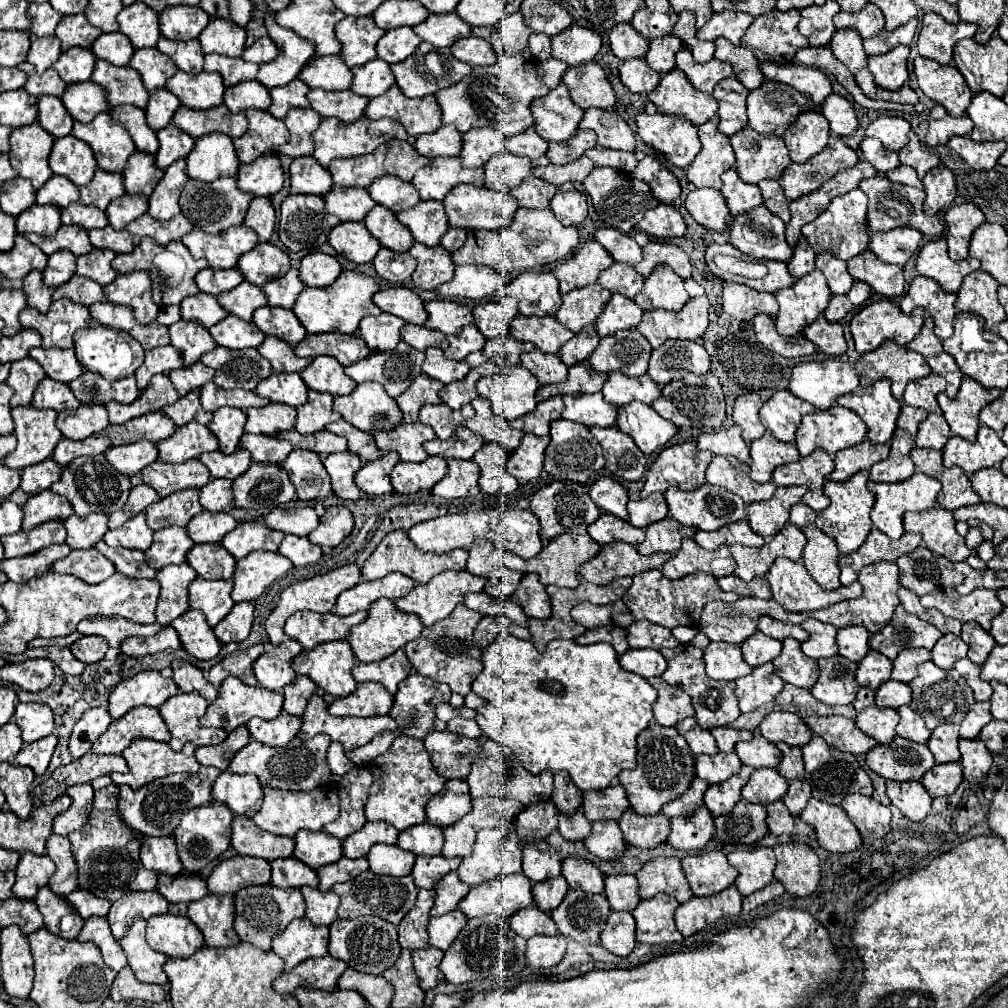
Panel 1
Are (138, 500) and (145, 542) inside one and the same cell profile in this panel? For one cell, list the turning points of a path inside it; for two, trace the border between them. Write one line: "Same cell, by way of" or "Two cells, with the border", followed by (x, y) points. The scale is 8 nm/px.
Two cells, with the border (108, 529), (114, 530), (120, 528), (121, 526), (123, 526), (125, 522), (128, 522), (131, 518), (137, 516), (137, 514), (144, 513)

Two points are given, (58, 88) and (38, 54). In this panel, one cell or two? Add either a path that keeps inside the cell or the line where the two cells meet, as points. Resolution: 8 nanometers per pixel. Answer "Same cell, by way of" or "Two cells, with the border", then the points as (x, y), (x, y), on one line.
Two cells, with the border (26, 61), (33, 64), (33, 66), (35, 66), (35, 68), (40, 73), (53, 67)

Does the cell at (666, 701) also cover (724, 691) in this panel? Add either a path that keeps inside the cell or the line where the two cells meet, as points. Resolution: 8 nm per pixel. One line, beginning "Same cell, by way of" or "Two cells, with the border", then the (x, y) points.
Two cells, with the border (661, 677), (667, 684), (682, 689), (685, 694), (690, 696), (693, 708), (695, 709), (694, 717)

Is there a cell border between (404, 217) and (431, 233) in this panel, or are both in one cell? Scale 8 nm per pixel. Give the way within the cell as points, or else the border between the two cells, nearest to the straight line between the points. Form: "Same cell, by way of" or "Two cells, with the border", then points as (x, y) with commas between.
Same cell, by way of (427, 235)

